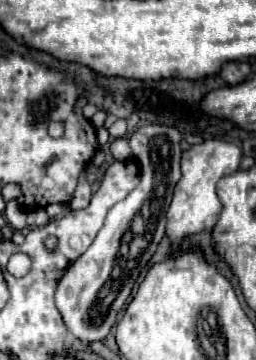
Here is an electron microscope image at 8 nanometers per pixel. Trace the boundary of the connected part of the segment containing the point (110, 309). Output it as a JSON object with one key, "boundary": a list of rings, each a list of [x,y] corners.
{"boundary":[[[159,123],[143,125],[133,133],[129,145],[133,157],[141,163],[141,181],[123,203],[119,201],[111,207],[103,229],[91,247],[65,271],[55,291],[55,305],[75,337],[85,341],[101,341],[107,337],[141,269],[157,251],[165,235],[165,213],[181,177],[181,139],[179,129]]]}

